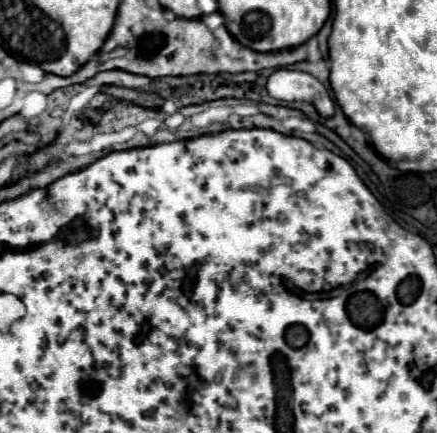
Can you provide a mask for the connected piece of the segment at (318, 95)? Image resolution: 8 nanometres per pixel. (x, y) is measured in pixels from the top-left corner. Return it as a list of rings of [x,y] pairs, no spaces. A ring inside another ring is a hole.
[[[277,69],[269,81],[267,91],[271,97],[281,101],[307,101],[317,107],[323,117],[333,115],[333,101],[327,89],[309,73],[293,71],[293,69]]]

